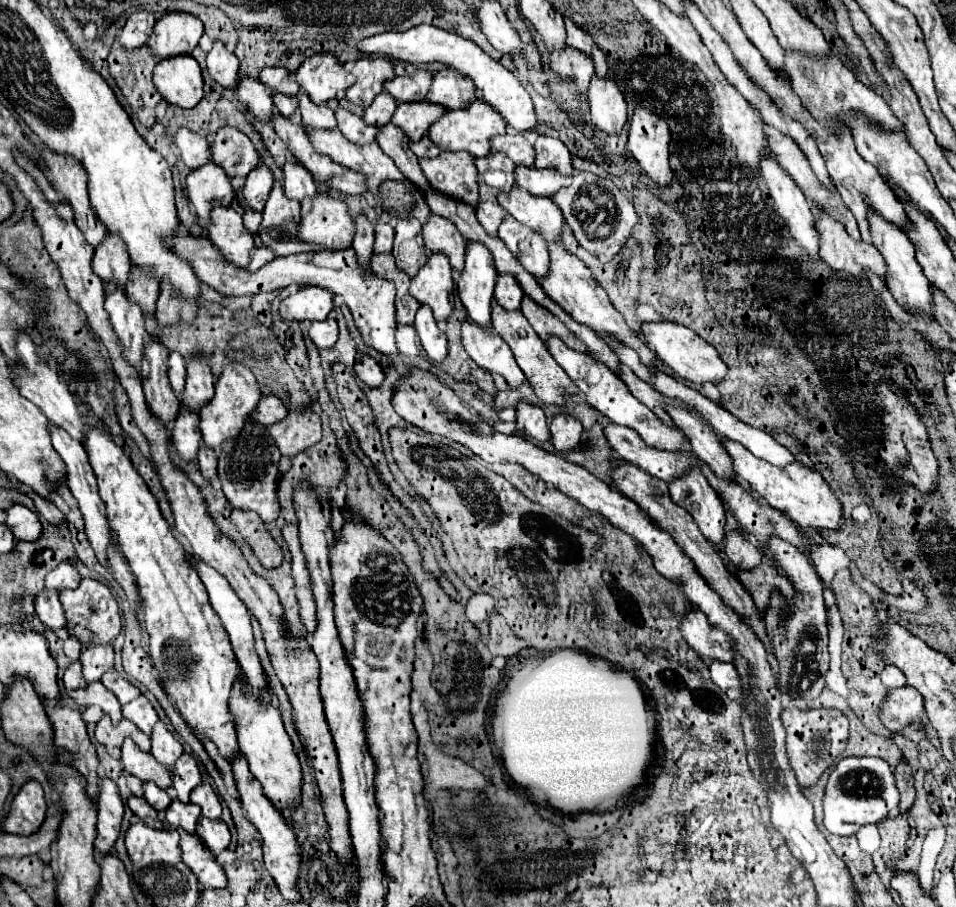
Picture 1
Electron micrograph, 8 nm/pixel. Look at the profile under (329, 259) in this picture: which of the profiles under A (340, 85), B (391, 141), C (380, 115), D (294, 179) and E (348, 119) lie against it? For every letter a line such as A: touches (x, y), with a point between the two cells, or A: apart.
A: apart
B: apart
C: apart
D: apart
E: apart

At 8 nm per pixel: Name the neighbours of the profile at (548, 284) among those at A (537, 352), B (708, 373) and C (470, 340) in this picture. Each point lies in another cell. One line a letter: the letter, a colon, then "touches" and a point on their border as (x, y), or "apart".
A: apart
B: touches (647, 345)
C: apart

